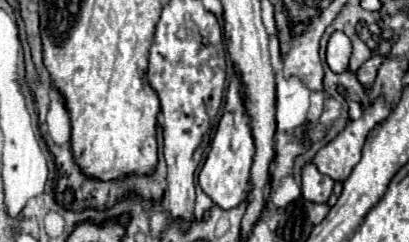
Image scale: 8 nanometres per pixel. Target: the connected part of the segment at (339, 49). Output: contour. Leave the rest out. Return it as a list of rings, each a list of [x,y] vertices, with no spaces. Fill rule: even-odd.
[[[340,30],[332,32],[332,36],[328,38],[328,46],[326,46],[326,64],[330,66],[330,70],[332,72],[346,72],[350,52],[352,52],[352,46],[350,46],[348,36]]]

